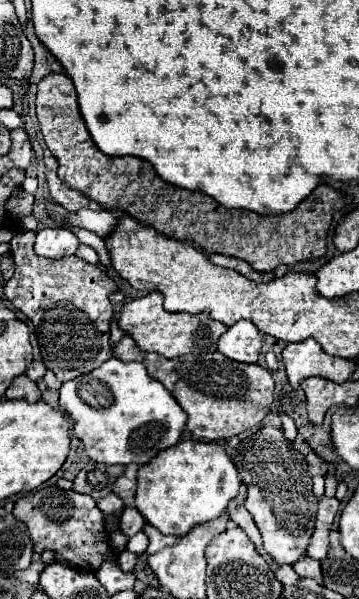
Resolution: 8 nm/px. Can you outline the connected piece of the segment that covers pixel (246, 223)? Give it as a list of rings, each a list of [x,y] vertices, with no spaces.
[[[47,74],[37,84],[37,120],[47,148],[59,162],[59,178],[103,208],[127,212],[139,224],[155,228],[159,234],[193,242],[207,254],[241,258],[259,272],[271,272],[281,264],[291,266],[301,260],[321,258],[327,252],[325,240],[333,212],[341,208],[341,194],[327,184],[317,186],[313,194],[289,214],[263,216],[249,210],[229,210],[203,192],[183,190],[161,180],[147,160],[103,154],[85,126],[75,86],[65,74]]]

